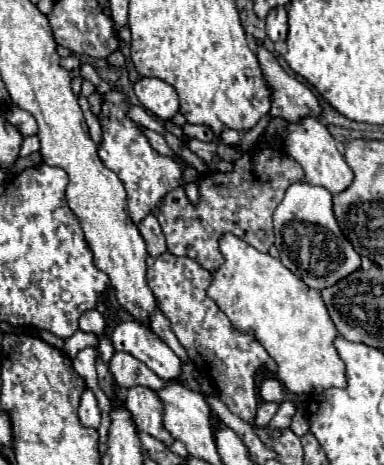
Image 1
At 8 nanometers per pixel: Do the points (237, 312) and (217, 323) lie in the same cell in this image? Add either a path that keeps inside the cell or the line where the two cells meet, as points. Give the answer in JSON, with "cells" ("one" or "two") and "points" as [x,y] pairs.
{"cells":"two","points":[[212,273],[212,279],[206,294],[216,302],[218,308],[226,314],[232,326],[238,332],[251,332],[270,356]]}

